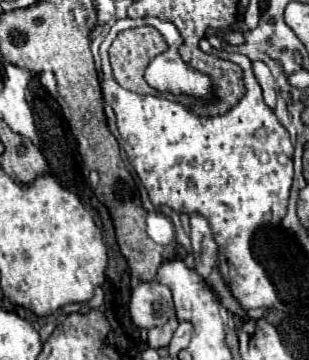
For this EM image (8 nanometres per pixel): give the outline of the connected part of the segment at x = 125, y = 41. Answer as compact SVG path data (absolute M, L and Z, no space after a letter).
M140 26L120 32L110 46L110 64L116 82L126 90L138 94L170 96L150 88L144 80L144 68L148 66L148 62L166 50L168 50L166 40L152 26Z

